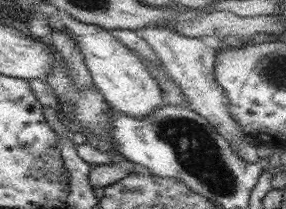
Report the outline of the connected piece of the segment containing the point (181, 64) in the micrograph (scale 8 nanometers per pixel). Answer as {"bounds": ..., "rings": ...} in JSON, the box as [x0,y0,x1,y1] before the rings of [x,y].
{"bounds":[141,26,261,164],"rings":[[[149,26],[143,28],[141,38],[151,46],[151,50],[157,54],[157,58],[161,60],[163,68],[167,70],[167,74],[173,78],[173,84],[179,88],[179,92],[187,98],[189,106],[193,112],[197,112],[199,116],[203,116],[231,146],[237,148],[237,154],[249,162],[249,164],[257,164],[261,158],[257,156],[257,146],[251,146],[245,140],[245,132],[239,128],[239,124],[233,120],[233,116],[229,114],[229,98],[225,96],[225,92],[221,90],[221,86],[213,80],[213,60],[217,58],[215,52],[205,46],[199,38],[189,38],[183,34],[177,34],[173,30],[169,30],[169,26]]]}

